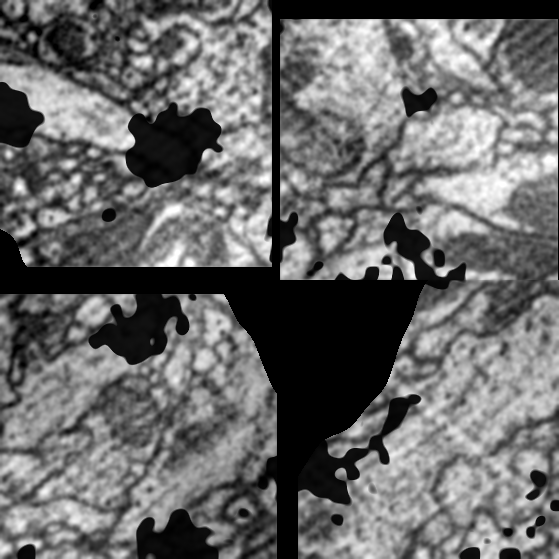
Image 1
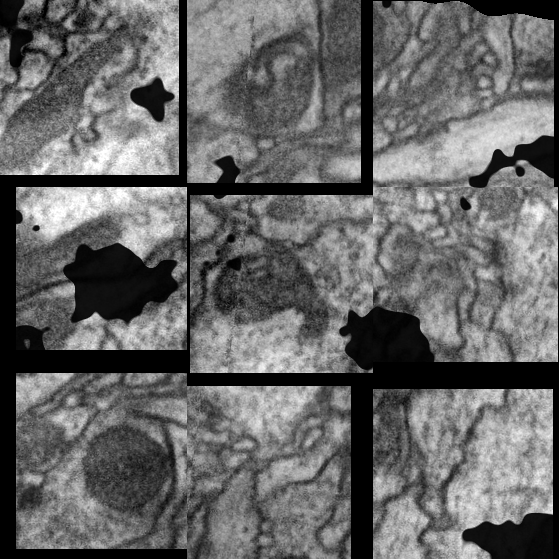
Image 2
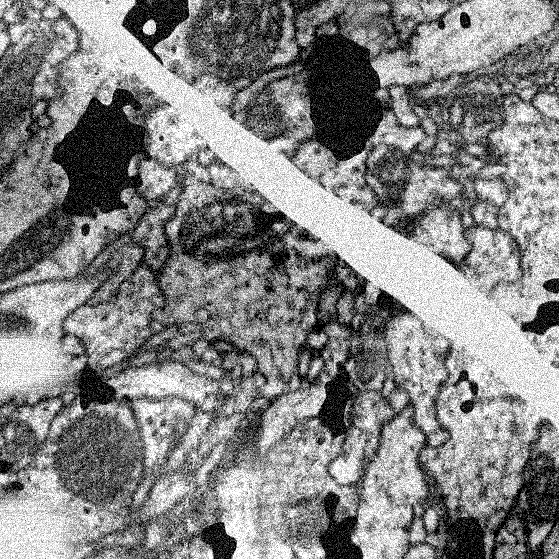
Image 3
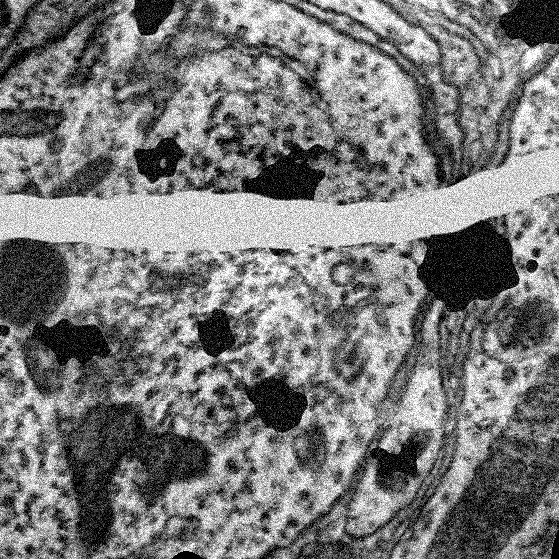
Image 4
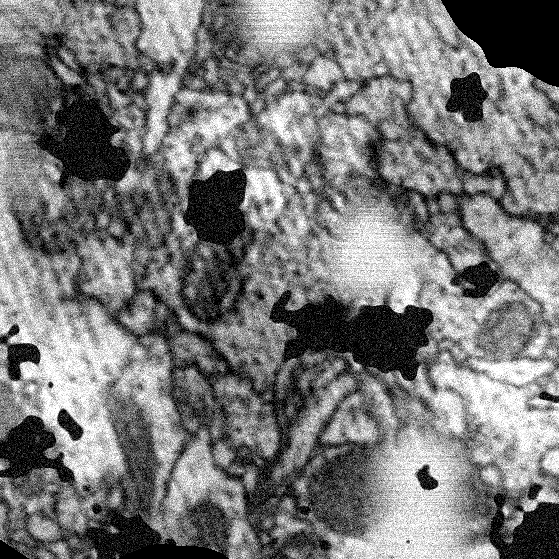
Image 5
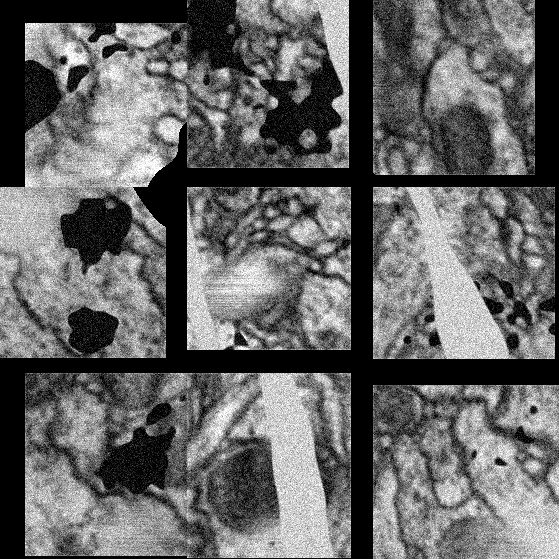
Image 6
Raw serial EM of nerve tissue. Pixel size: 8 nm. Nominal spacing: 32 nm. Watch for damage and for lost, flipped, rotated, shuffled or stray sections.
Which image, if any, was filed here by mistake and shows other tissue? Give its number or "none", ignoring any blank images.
4

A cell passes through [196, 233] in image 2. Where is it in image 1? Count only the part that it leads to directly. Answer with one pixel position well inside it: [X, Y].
[333, 228]

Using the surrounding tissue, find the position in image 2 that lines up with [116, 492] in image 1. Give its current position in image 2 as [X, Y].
[273, 508]

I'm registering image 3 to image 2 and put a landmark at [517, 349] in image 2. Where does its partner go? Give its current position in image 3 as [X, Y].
[525, 242]

